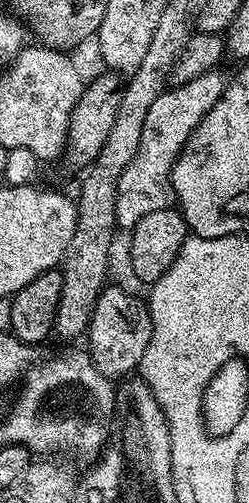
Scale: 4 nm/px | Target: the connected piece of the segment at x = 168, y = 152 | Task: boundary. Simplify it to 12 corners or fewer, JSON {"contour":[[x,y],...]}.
{"contour":[[217,72],[172,84],[145,115],[115,192],[130,231],[172,208],[171,169],[221,99]]}

